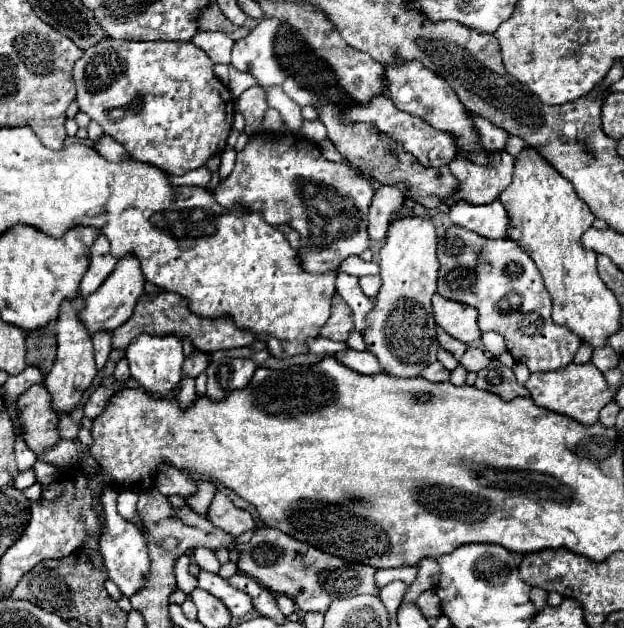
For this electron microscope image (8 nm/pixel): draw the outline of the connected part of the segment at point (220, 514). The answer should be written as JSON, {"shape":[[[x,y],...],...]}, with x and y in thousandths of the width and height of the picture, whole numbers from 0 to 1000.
{"shape":[[[346,785],[340,801],[337,801],[337,811],[333,811],[333,826],[353,839],[356,846],[369,849],[372,855],[385,855],[391,846],[397,842],[407,842],[410,833],[404,826],[404,820],[391,811],[381,811],[359,785]]]}

